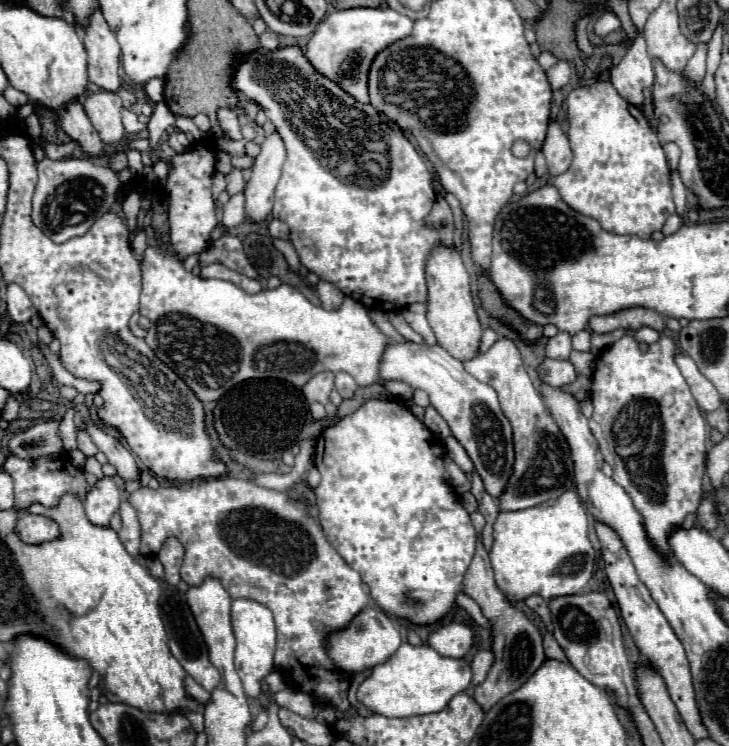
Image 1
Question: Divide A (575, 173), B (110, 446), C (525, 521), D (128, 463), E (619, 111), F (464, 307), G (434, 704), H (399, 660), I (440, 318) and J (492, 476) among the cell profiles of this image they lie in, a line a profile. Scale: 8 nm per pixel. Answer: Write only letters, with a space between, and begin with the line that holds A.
A E
B D
C
F I
G H
J

